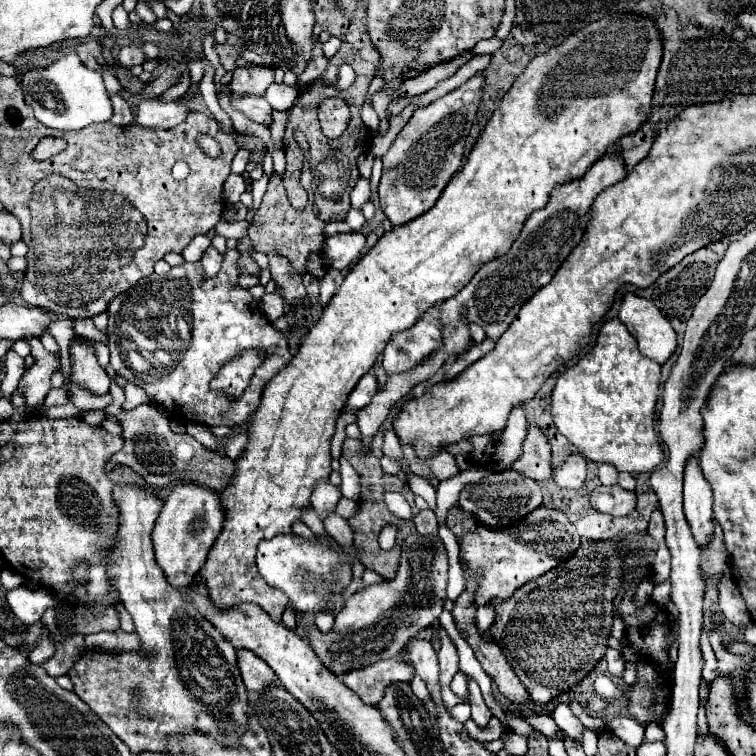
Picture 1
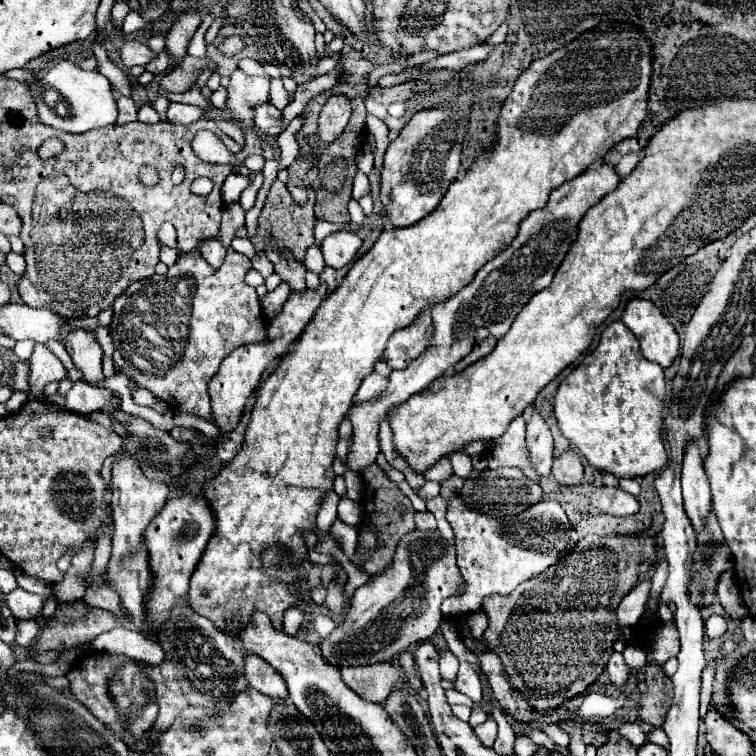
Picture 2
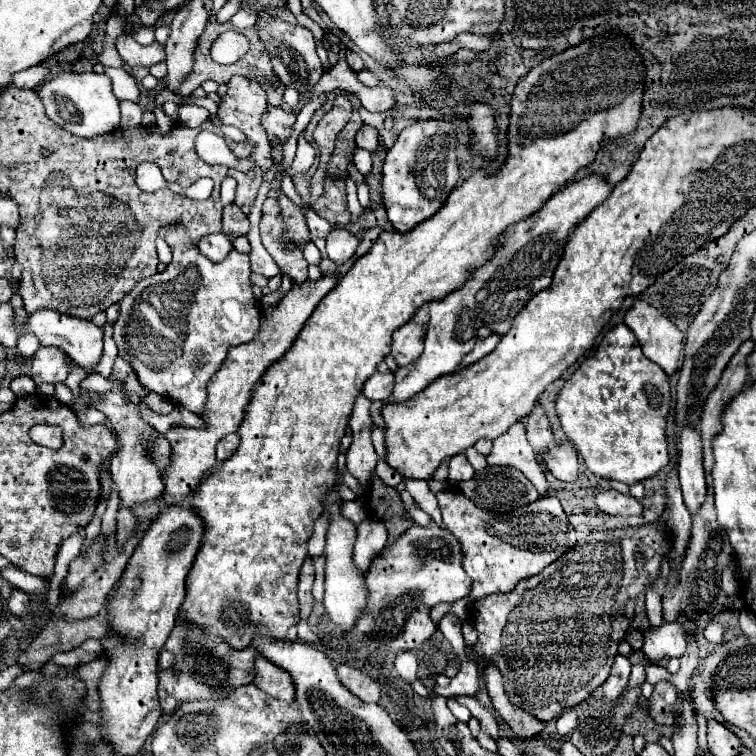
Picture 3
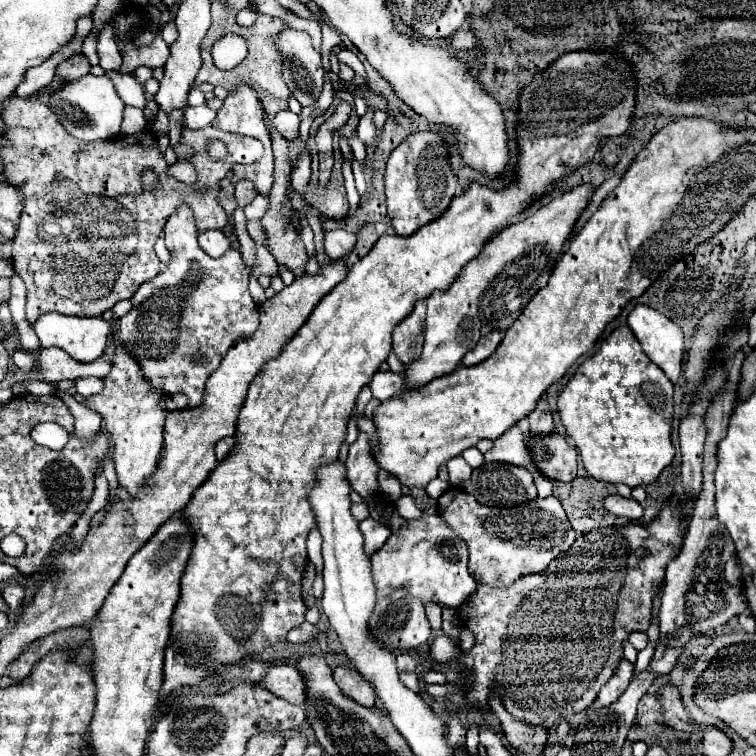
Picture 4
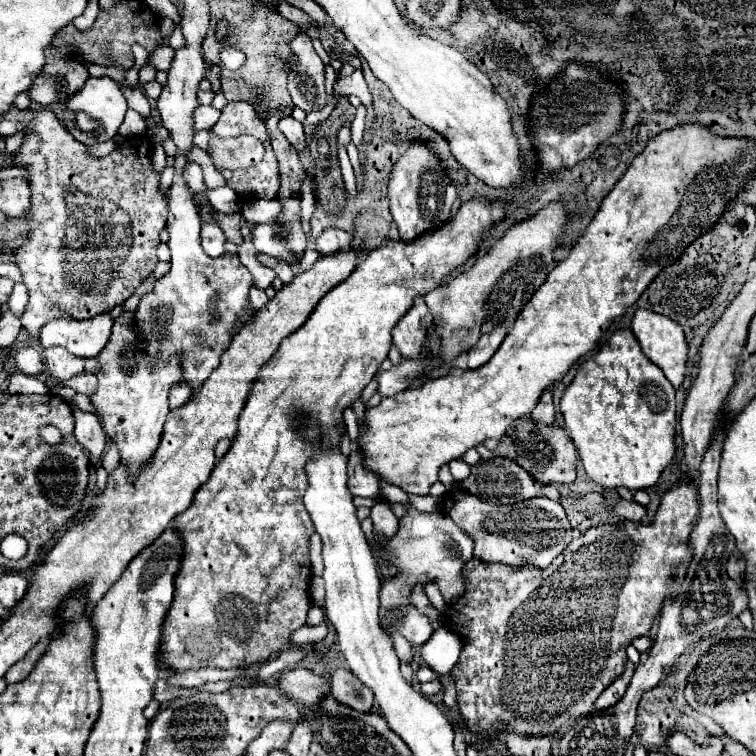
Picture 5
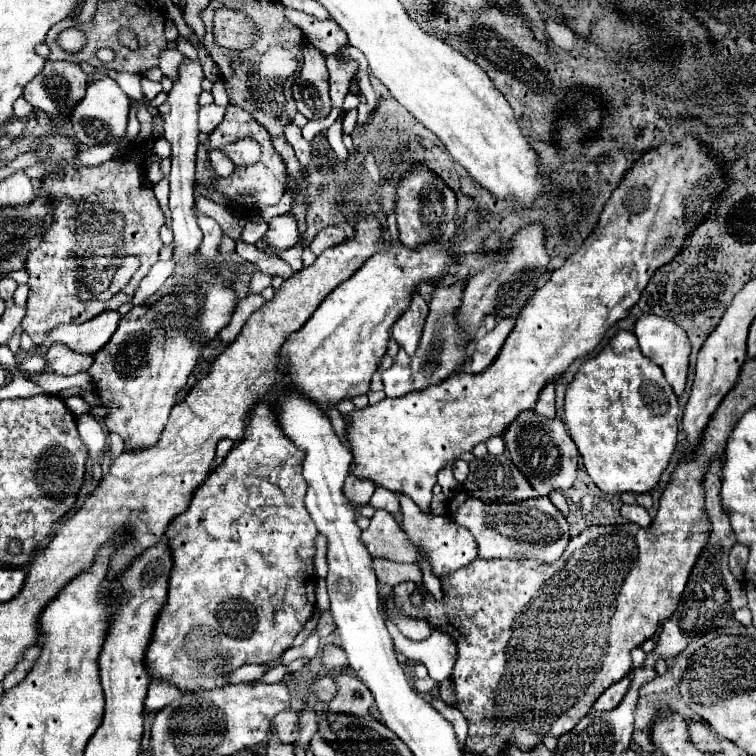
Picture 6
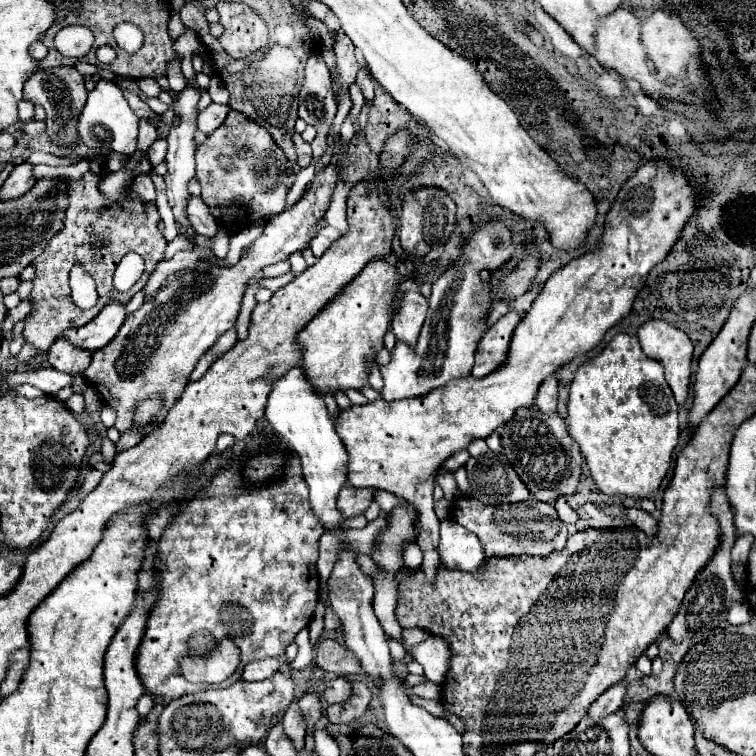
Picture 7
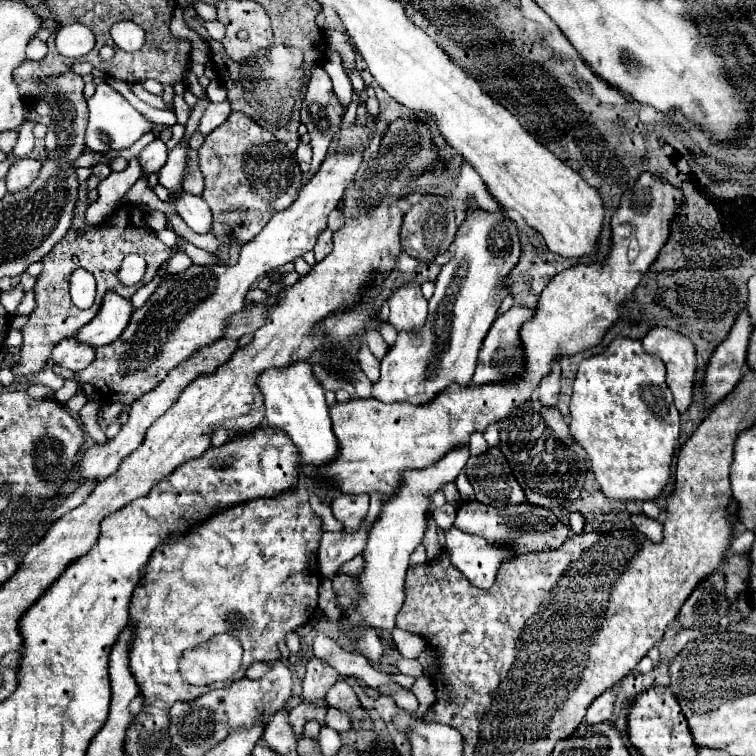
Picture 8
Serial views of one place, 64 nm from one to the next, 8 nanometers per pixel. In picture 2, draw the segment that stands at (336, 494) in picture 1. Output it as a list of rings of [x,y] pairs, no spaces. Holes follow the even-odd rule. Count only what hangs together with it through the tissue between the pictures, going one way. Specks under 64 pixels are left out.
[[[336,492],[326,494],[326,500],[322,502],[322,508],[320,508],[318,518],[316,518],[318,540],[320,540],[322,534],[328,534],[328,532],[330,532],[330,526],[334,524],[334,520],[336,520],[336,506],[338,506],[338,500],[340,500],[340,496],[338,496]]]

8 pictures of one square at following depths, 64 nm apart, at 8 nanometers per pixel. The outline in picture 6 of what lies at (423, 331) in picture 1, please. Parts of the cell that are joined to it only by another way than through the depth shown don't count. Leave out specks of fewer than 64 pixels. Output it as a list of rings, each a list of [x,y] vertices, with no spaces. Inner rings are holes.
[[[414,292],[410,306],[404,310],[404,314],[396,320],[396,324],[392,326],[392,336],[394,340],[406,350],[406,354],[414,354],[418,348],[418,340],[422,336],[422,328],[424,328],[424,320],[428,316],[428,304],[426,300]]]

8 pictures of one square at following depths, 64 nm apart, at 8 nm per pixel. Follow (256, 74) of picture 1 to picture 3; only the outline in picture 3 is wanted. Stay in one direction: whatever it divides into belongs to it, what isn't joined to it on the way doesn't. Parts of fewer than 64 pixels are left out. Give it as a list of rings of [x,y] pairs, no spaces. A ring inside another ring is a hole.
[[[234,76],[234,78],[228,82],[228,92],[226,92],[226,96],[222,98],[220,108],[218,108],[218,120],[220,120],[222,124],[240,128],[240,130],[246,134],[246,138],[258,142],[258,148],[256,148],[254,156],[250,156],[248,166],[246,166],[246,170],[242,170],[242,172],[248,172],[254,162],[258,162],[258,168],[262,168],[262,172],[266,172],[266,170],[272,166],[270,138],[268,138],[268,134],[264,132],[264,128],[262,128],[262,124],[260,124],[260,116],[262,116],[262,112],[264,112],[266,108],[268,108],[268,104],[266,104],[266,92],[264,92],[264,88],[260,88],[258,82],[248,80],[248,78],[244,78],[244,76]]]

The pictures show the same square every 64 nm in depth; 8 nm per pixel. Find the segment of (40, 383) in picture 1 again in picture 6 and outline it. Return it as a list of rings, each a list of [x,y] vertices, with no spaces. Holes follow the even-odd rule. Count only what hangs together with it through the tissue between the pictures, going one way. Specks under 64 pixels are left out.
[[[60,342],[52,344],[46,352],[48,368],[54,370],[56,374],[62,374],[62,376],[86,372],[92,366],[92,360],[94,360],[92,356],[72,352],[72,350],[68,350],[66,344],[60,344]]]

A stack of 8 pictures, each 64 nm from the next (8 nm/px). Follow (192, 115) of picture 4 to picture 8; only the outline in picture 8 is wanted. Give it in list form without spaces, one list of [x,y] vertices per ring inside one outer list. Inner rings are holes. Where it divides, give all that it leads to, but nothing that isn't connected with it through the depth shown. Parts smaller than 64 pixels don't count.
[[[224,100],[224,102],[220,102],[220,104],[214,104],[214,102],[210,102],[208,104],[208,108],[206,108],[206,112],[204,112],[204,116],[202,116],[202,120],[200,120],[200,132],[202,134],[208,134],[208,132],[212,132],[214,128],[218,128],[228,116],[230,116],[230,102],[228,100]]]

